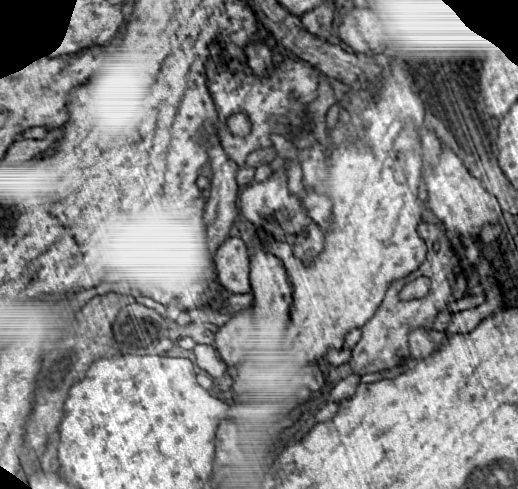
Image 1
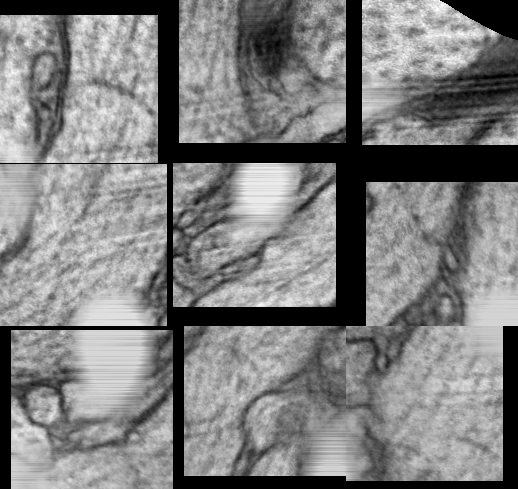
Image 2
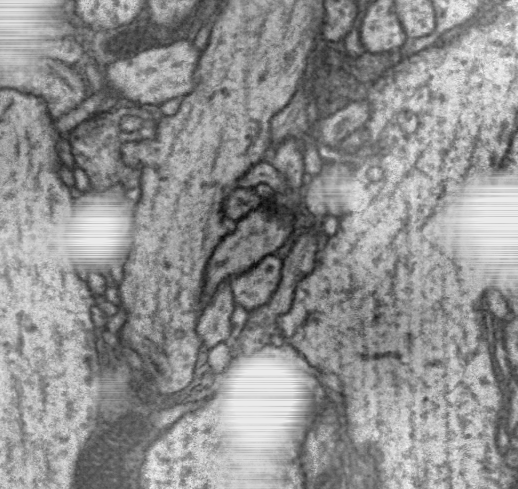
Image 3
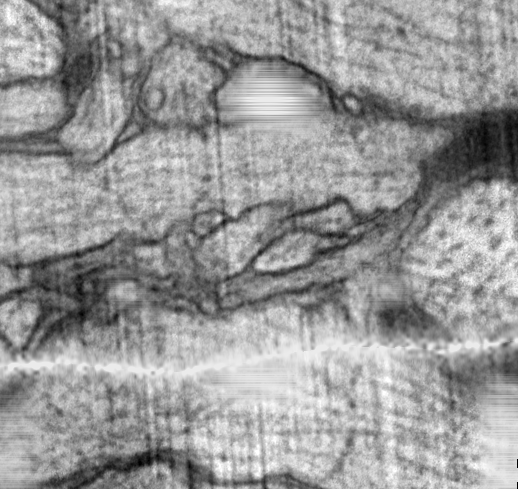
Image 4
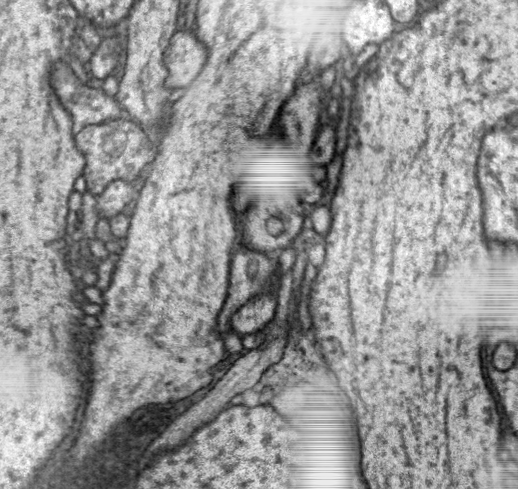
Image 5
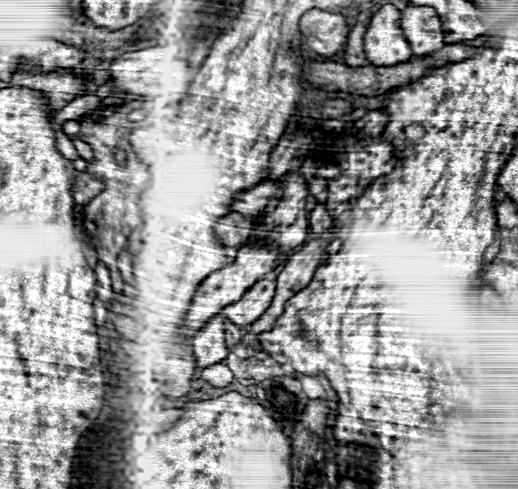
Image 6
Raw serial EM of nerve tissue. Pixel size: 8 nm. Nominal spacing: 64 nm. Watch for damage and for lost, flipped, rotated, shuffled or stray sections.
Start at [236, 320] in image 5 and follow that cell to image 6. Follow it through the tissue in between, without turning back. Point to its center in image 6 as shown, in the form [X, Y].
[249, 309]

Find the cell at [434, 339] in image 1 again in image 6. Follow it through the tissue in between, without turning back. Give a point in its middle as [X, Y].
[87, 185]

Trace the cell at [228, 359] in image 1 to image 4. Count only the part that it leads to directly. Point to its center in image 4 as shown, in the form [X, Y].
[336, 219]

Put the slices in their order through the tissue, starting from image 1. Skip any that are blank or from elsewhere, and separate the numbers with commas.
1, 6, 3, 4, 2, 5

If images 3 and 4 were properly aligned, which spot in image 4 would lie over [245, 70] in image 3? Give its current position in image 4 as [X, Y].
[80, 196]

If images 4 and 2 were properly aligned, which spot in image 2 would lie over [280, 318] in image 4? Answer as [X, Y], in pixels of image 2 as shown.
[201, 172]

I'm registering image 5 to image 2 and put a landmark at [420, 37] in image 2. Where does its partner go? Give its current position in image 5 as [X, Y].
[201, 481]

